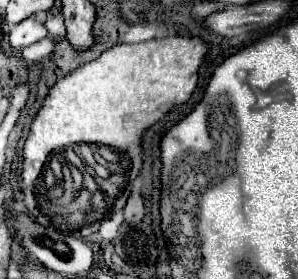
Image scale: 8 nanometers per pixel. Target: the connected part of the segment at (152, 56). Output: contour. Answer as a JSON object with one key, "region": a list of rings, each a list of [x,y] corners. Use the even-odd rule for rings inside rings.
{"region":[[[167,36],[161,38],[161,44],[155,40],[121,44],[57,80],[33,118],[23,146],[23,202],[33,204],[33,184],[37,184],[37,176],[45,176],[49,156],[61,152],[61,148],[69,148],[69,144],[101,144],[101,148],[117,152],[117,156],[121,156],[121,168],[125,168],[125,180],[133,184],[143,162],[143,130],[163,118],[163,112],[157,112],[161,106],[175,106],[189,100],[205,52],[207,44],[199,38],[185,36]]]}

